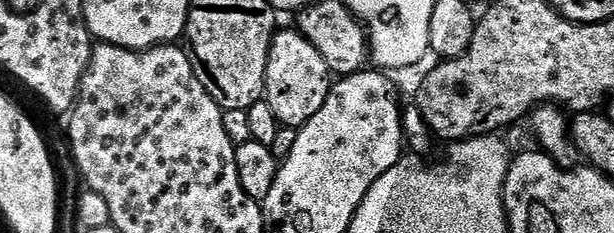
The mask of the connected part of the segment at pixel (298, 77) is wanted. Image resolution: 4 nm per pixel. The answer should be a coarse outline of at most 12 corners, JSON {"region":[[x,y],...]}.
{"region":[[277,29],[264,98],[305,126],[332,89],[328,61],[299,29]]}

